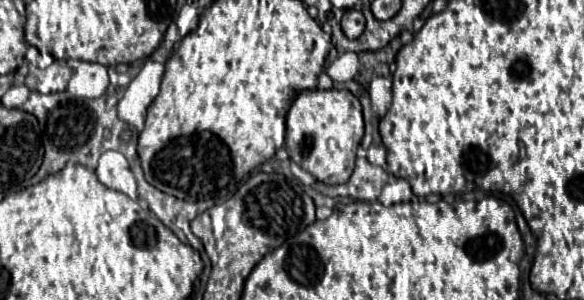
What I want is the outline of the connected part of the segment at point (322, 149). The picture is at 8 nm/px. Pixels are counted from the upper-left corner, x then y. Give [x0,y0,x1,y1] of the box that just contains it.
[285,90,361,184]

